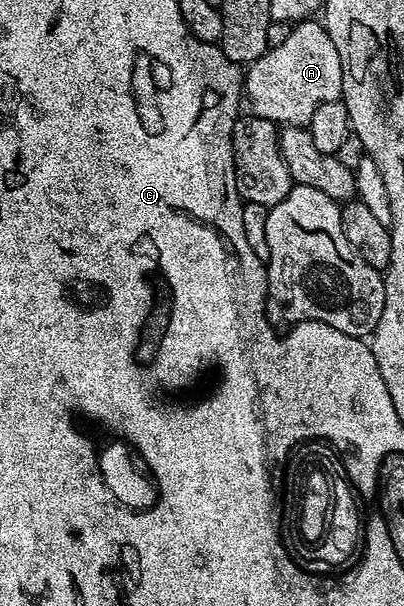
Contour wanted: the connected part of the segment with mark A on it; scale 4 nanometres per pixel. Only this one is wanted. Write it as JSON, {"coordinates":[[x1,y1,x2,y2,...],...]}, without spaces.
{"coordinates":[[302,20,292,27,293,30,281,43,270,45,259,60,248,63,243,74,243,94,247,106,252,113,258,114,272,122,286,126,308,127,315,108,324,102,336,102,341,98,343,88,343,68,339,60,339,52,335,52,335,44,331,44,331,36,324,25,317,20]]}

